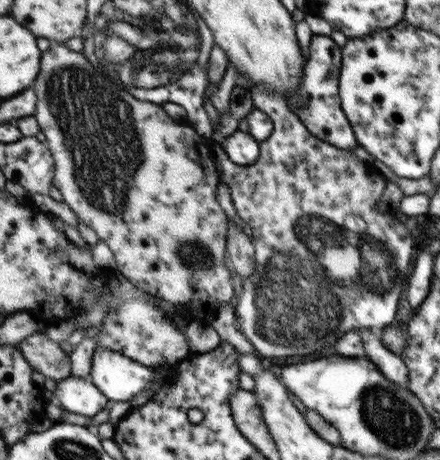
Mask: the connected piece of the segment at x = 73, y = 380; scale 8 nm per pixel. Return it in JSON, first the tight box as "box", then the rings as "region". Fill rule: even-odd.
{"box":[54,375,109,417],"region":[[[70,375],[56,382],[54,401],[65,410],[86,417],[94,417],[98,411],[104,411],[109,399],[90,381]]]}

